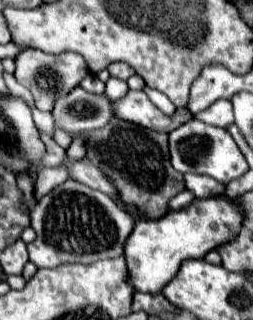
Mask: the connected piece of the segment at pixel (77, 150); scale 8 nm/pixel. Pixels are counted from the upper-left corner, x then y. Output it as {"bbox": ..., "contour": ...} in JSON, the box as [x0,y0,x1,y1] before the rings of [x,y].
{"bbox":[66,139,85,161],"contour":[[[75,139],[71,143],[71,147],[66,150],[66,156],[72,161],[79,160],[85,157],[85,139]]]}

